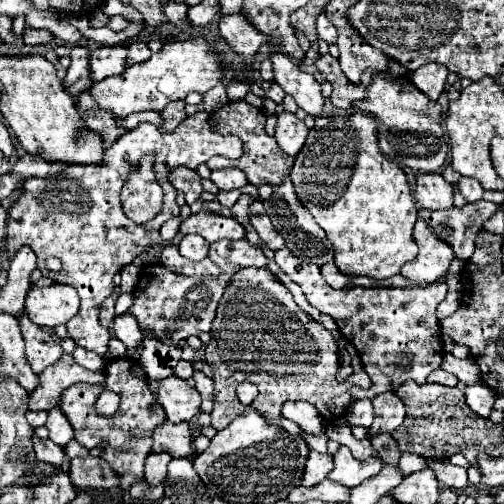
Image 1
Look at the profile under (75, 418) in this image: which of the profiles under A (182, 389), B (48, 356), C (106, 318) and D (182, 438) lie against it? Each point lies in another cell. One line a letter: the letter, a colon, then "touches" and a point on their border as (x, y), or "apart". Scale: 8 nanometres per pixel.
A: touches (162, 408)
B: apart
C: apart
D: touches (152, 435)

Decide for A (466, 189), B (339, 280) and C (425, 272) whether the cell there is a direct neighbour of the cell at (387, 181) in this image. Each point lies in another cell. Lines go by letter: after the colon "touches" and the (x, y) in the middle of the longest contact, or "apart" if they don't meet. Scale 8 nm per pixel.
A: apart
B: touches (341, 272)
C: touches (416, 245)

